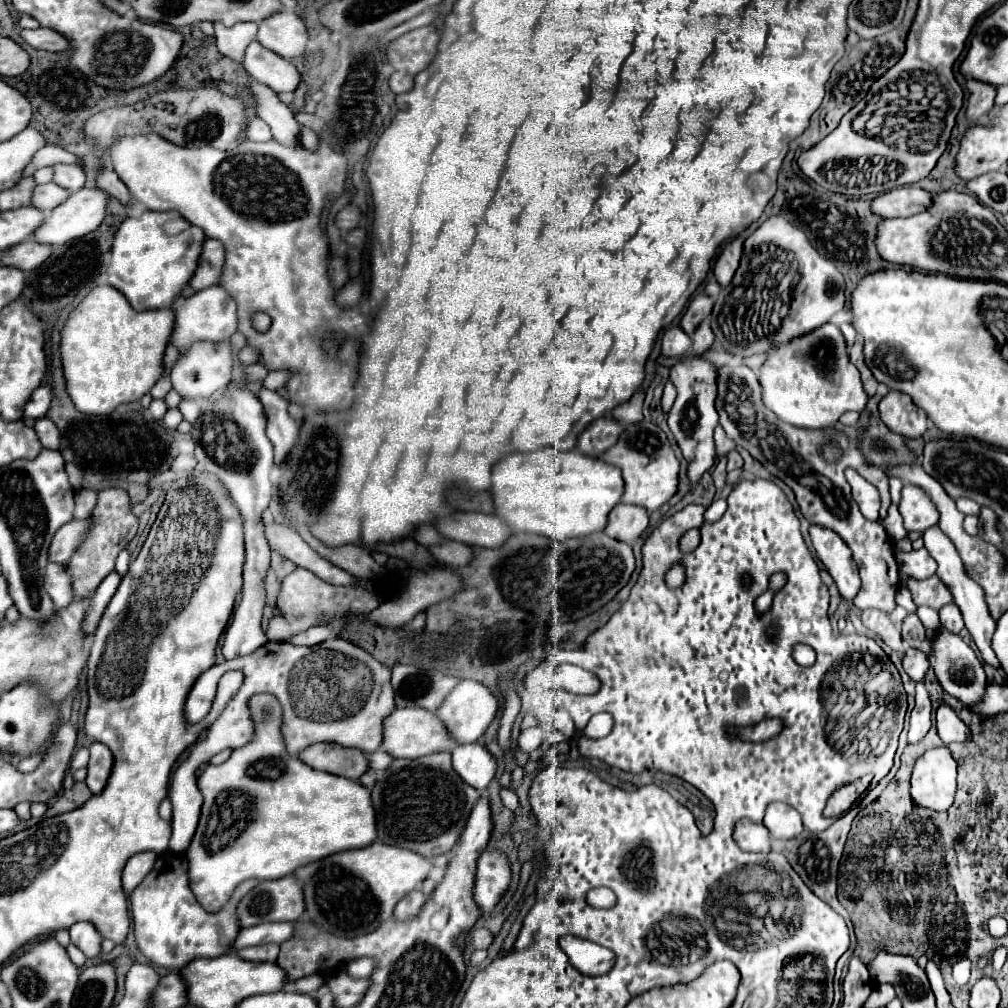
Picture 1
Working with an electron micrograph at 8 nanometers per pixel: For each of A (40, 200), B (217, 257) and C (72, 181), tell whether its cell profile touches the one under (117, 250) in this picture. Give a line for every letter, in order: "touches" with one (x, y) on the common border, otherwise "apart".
A: apart
B: touches (197, 264)
C: apart

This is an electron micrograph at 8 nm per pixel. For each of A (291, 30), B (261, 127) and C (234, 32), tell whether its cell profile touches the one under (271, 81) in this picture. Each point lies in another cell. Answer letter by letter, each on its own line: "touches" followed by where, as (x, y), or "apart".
A: touches (274, 51)
B: apart
C: touches (246, 49)

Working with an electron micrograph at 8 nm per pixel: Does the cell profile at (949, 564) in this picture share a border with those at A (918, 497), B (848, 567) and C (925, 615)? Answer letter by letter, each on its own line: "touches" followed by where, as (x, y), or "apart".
A: touches (929, 526)
B: apart
C: apart

